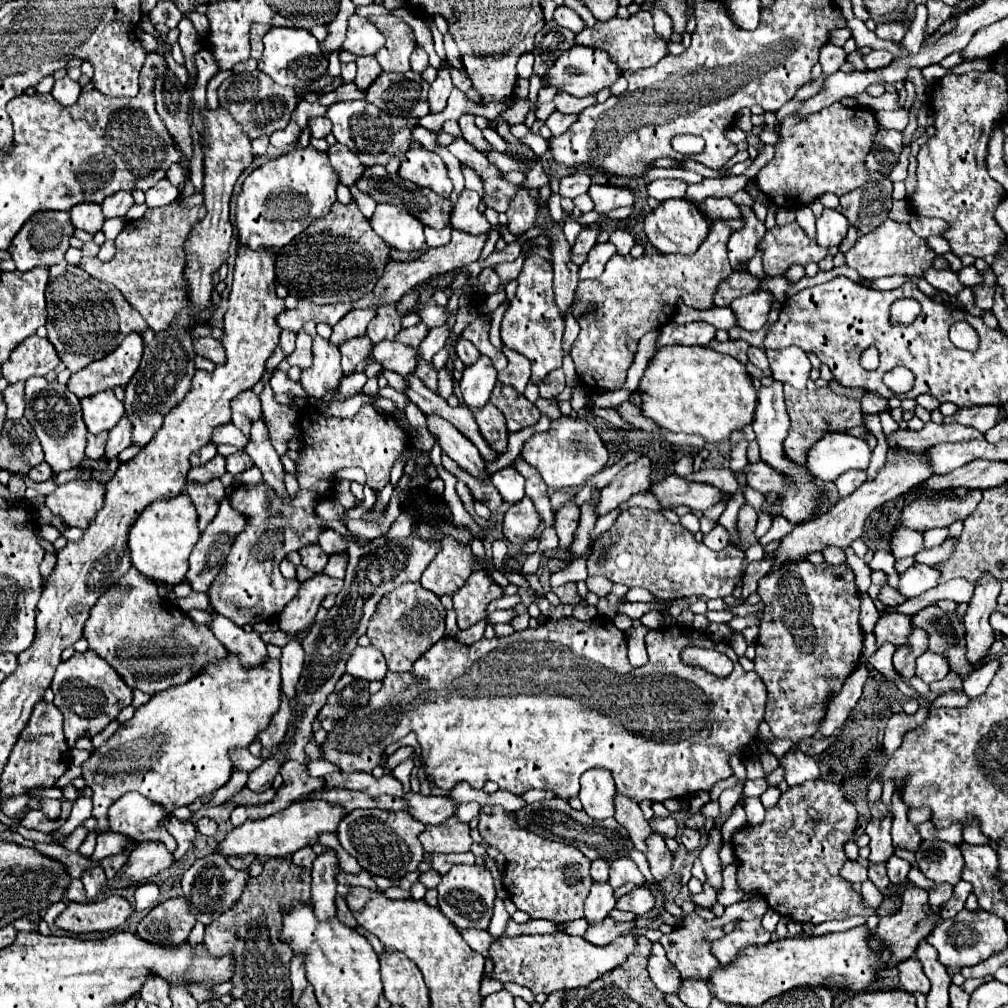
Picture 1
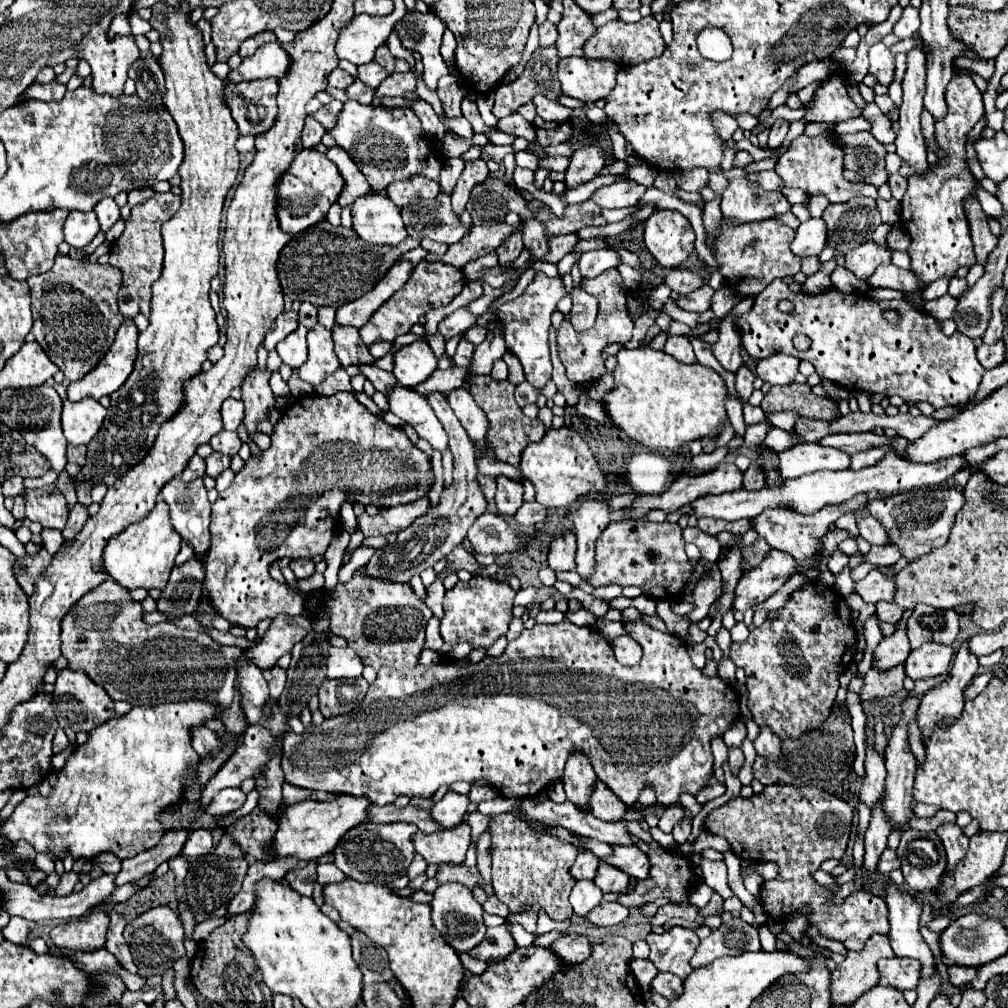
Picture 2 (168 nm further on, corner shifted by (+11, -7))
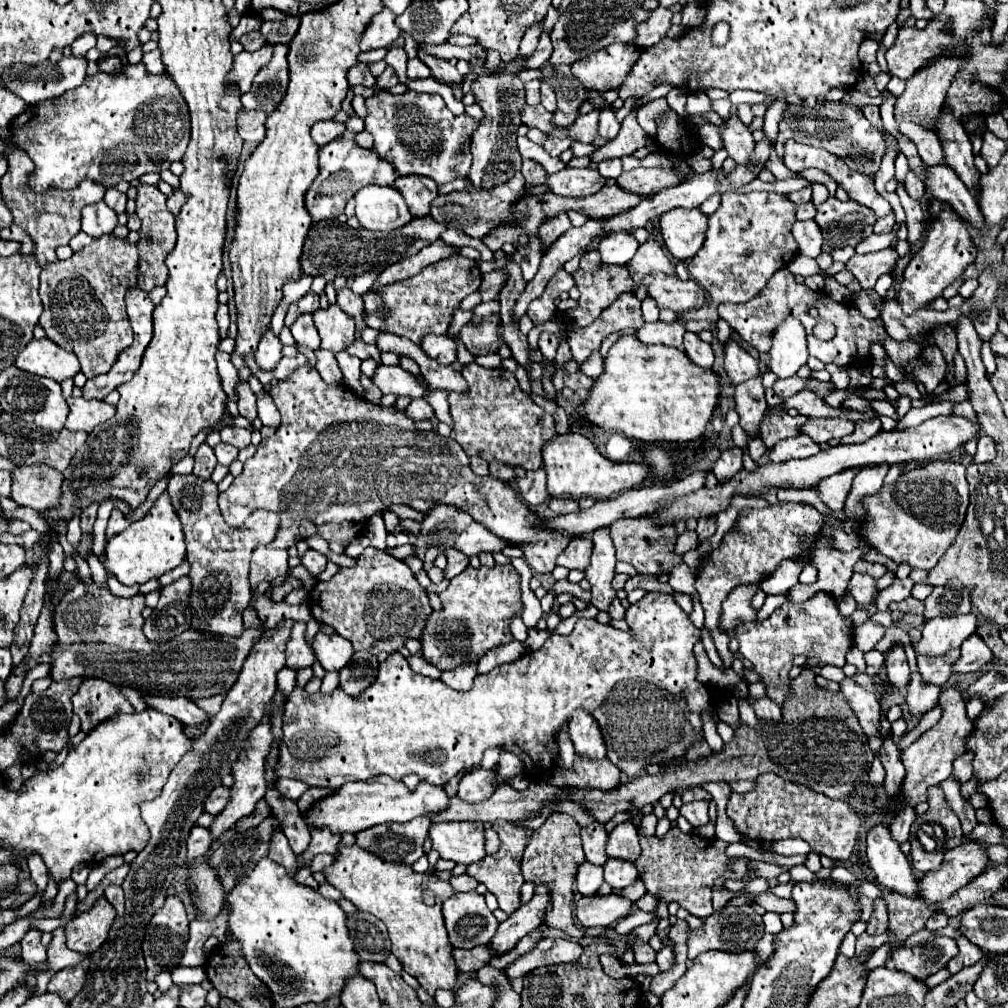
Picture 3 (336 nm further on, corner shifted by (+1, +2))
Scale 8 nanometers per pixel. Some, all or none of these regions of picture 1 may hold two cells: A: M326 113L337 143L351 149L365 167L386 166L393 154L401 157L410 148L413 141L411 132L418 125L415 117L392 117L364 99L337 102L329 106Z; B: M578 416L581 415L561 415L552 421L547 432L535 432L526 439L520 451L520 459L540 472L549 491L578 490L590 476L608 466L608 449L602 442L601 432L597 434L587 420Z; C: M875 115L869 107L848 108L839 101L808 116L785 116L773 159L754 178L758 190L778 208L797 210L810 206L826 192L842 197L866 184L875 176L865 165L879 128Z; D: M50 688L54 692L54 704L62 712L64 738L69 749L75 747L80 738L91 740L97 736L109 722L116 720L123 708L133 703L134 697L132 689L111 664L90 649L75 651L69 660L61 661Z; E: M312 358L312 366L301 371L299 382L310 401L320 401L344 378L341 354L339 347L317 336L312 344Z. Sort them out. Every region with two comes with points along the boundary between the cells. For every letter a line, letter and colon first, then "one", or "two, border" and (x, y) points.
A: one
B: one
C: one
D: one
E: one

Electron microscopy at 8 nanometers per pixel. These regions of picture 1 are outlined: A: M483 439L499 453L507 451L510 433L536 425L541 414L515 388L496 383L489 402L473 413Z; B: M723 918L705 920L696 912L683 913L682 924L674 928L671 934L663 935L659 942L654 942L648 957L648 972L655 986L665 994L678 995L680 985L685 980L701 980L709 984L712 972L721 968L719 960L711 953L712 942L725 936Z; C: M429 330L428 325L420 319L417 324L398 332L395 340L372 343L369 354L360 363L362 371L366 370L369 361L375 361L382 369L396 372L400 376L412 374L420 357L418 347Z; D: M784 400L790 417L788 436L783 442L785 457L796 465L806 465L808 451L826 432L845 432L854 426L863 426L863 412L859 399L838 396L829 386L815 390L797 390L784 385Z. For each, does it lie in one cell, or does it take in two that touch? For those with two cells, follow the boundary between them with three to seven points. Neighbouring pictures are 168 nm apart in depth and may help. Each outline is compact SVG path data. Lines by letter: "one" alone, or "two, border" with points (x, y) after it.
A: two, border (489, 402), (500, 411), (504, 417), (506, 428), (510, 432)
B: two, border (659, 941), (666, 957), (684, 980)
C: two, border (394, 340), (402, 343), (405, 342), (411, 347), (417, 348)
D: one

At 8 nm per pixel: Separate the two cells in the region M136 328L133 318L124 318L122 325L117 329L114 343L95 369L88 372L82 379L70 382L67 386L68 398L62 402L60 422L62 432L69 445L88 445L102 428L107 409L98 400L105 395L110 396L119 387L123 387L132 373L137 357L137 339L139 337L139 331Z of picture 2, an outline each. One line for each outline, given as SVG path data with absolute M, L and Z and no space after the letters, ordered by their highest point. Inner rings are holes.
M124 318L122 325L117 329L114 343L108 349L108 353L98 362L95 369L88 372L82 379L70 382L67 386L67 399L72 402L78 402L81 399L87 398L99 400L105 395L110 396L112 393L115 393L119 387L123 387L130 373L132 373L137 357L139 331L136 328L136 323L134 323L133 318Z
M95 399L62 402L61 428L69 445L86 446L102 428L107 409Z

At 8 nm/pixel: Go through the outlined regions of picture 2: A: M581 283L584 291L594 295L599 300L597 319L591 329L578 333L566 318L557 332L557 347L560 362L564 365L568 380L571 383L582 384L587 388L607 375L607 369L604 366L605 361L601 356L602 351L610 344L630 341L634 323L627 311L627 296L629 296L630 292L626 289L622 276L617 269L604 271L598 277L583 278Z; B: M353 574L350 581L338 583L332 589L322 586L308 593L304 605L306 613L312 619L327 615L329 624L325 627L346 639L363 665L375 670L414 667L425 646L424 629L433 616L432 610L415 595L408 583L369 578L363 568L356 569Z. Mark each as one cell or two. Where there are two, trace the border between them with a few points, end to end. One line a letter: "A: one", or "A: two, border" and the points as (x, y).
A: one
B: one

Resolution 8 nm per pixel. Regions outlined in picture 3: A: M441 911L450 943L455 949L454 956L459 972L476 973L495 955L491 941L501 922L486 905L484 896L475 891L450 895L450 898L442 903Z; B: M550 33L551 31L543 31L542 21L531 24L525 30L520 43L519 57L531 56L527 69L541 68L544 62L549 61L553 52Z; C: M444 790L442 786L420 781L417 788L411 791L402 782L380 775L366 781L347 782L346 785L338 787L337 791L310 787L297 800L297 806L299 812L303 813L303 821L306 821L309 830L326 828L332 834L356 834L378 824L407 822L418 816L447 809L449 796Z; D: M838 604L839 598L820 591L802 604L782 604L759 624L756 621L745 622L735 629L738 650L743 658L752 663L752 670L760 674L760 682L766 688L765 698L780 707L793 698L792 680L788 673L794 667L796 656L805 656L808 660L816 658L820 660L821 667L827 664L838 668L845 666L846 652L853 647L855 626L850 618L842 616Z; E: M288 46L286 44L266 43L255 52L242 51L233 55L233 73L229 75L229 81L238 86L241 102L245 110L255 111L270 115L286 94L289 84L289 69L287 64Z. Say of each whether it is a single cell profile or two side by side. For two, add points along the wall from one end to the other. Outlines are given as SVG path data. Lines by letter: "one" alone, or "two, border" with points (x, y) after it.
A: two, border (490, 943), (470, 948), (455, 949)
B: two, border (542, 30), (537, 43), (531, 55)
C: two, border (331, 791), (329, 794), (317, 798), (303, 813)
D: one
E: two, border (274, 45), (269, 62), (255, 74), (249, 89), (242, 94)

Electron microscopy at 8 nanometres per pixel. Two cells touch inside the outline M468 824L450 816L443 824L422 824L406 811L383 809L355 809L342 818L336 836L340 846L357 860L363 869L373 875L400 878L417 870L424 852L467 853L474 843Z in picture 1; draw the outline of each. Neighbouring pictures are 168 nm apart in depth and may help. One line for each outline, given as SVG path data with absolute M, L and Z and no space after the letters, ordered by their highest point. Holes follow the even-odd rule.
M355 809L342 818L336 836L340 846L343 846L363 869L389 879L400 878L417 870L424 859L424 848L418 838L424 826L426 825L415 820L406 811Z
M453 815L443 824L427 824L418 838L424 852L467 853L474 843L469 833L469 825Z

